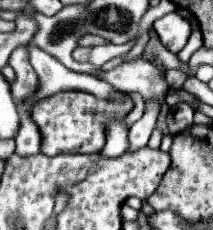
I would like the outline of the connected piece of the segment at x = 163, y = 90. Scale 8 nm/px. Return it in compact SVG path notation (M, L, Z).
M144 58L128 60L110 72L104 72L104 70L92 72L92 76L106 80L108 84L112 84L120 92L138 92L144 98L144 102L156 98L156 102L160 106L164 104L164 98L170 90L162 72L156 70Z

